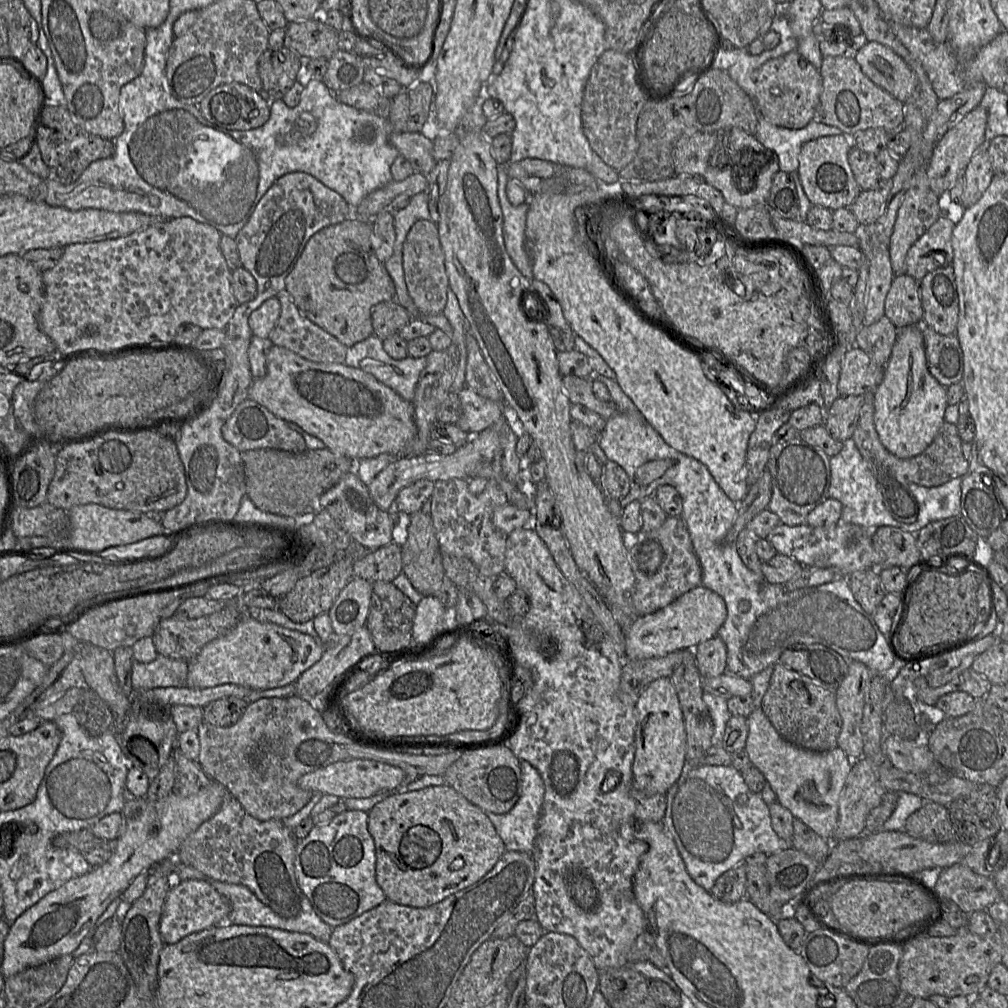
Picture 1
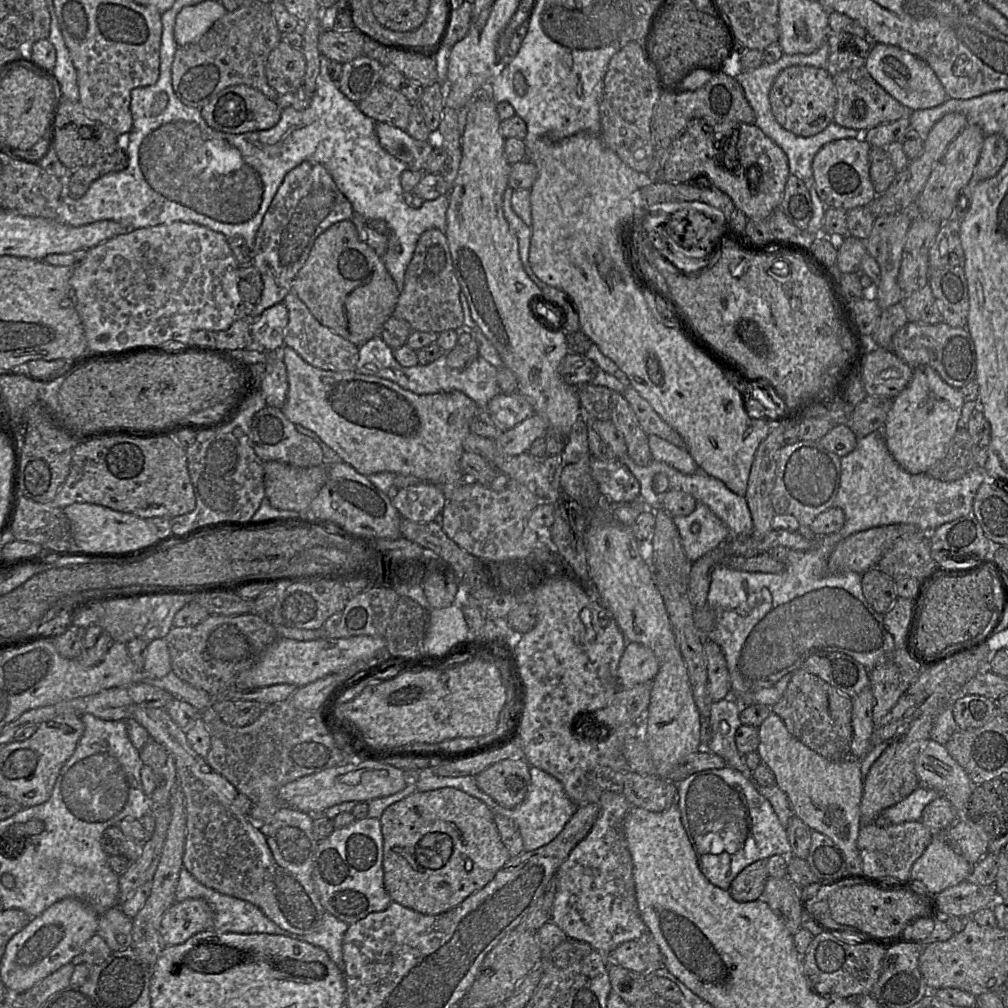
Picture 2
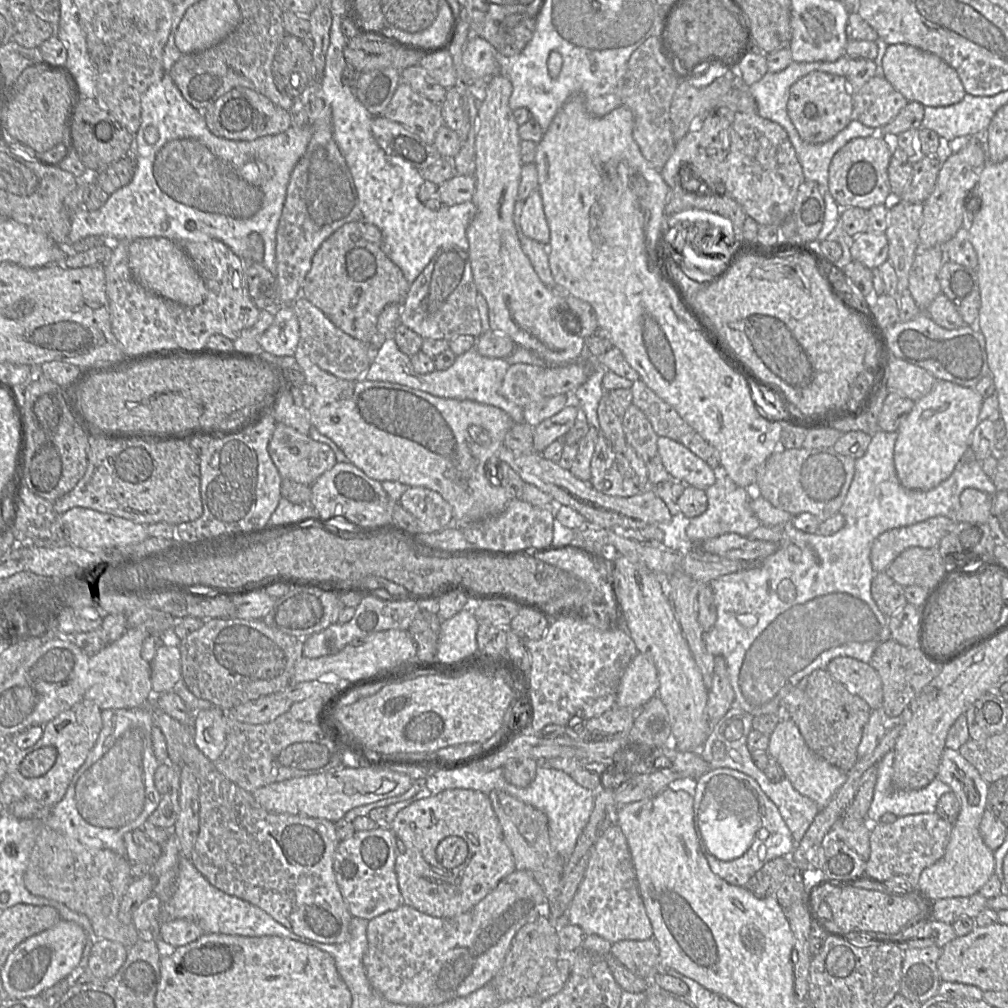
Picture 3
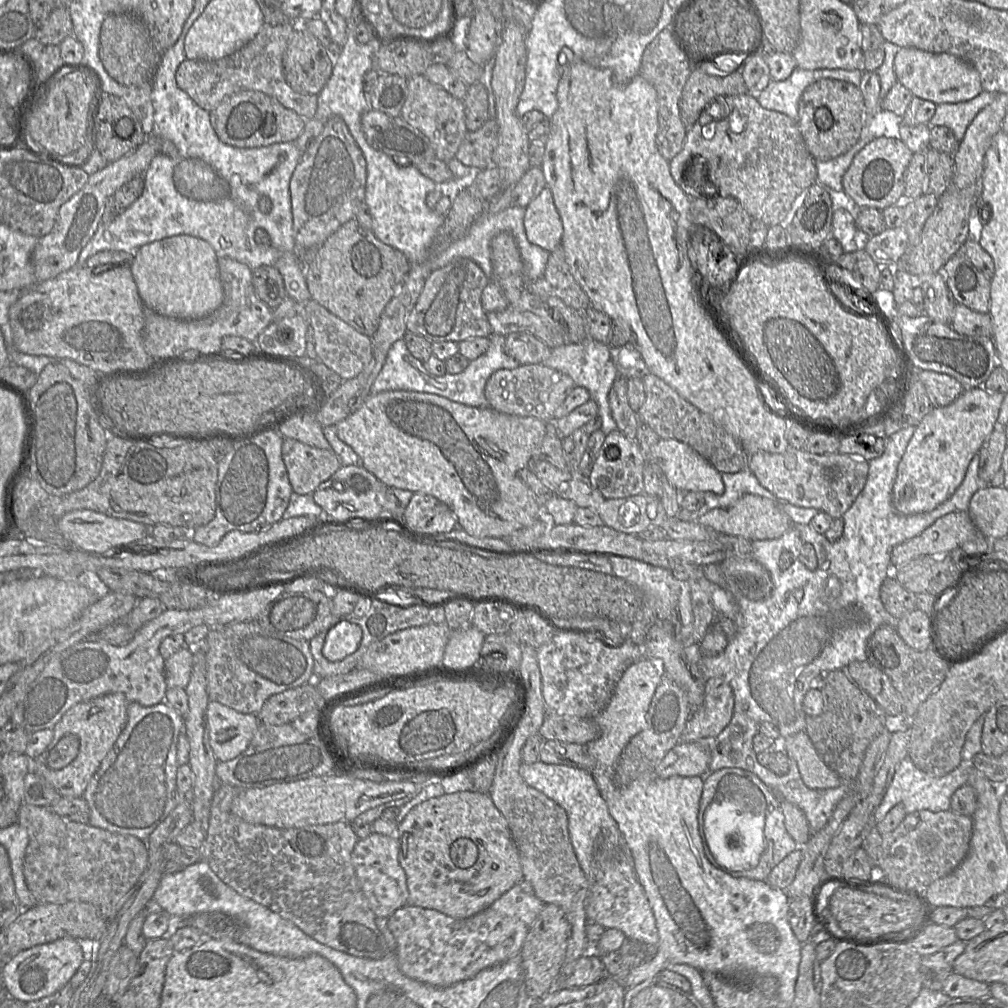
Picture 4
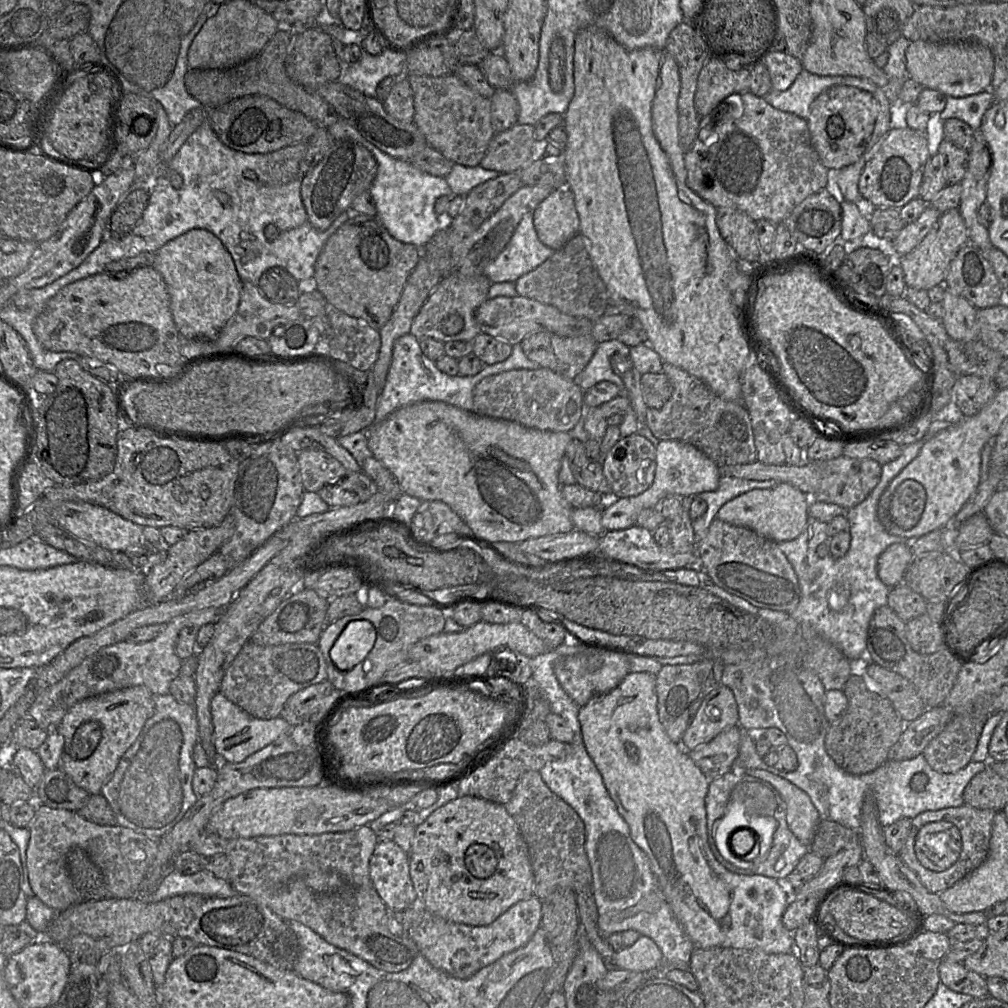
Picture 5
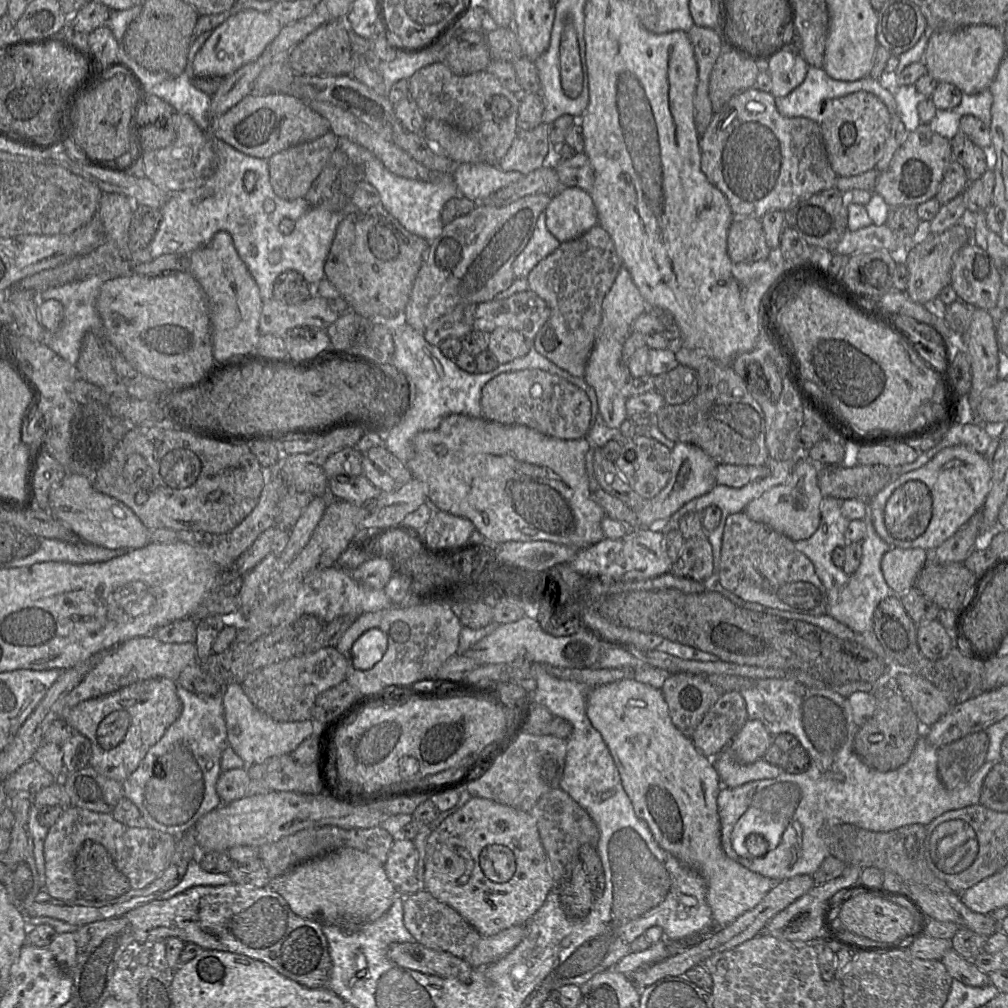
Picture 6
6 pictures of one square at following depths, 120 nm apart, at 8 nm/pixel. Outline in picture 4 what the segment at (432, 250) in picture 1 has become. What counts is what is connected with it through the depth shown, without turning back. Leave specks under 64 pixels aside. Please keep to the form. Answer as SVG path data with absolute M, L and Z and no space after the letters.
M467 258L453 259L447 265L433 270L406 319L406 330L424 337L430 343L459 343L475 337L489 337L492 331L482 308L481 295L490 280L475 262Z

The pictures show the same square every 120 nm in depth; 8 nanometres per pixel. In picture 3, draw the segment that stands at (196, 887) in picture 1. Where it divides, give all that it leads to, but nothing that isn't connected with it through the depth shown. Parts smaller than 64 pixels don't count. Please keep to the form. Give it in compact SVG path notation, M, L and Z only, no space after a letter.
M171 918L160 925L159 949L161 955L169 952L169 949L185 946L196 941L203 931L194 922L185 919Z

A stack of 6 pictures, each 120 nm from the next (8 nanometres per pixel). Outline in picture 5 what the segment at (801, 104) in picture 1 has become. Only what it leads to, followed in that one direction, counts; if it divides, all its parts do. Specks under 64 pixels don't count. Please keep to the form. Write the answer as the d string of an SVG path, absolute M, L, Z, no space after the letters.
M833 86L823 91L810 105L807 124L812 144L822 164L840 170L857 162L866 152L878 114L878 103L871 92L852 86Z

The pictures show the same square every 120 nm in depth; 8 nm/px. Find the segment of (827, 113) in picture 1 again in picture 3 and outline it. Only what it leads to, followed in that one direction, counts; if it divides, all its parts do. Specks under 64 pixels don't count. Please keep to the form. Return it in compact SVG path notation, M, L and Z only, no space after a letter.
M884 77L869 79L858 91L852 91L853 120L870 128L891 122L908 104L907 99Z

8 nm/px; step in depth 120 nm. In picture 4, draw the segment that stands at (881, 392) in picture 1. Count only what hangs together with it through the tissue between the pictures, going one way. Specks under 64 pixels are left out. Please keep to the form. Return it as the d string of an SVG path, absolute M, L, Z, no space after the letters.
M966 388L952 403L934 407L915 427L897 469L892 504L904 515L929 512L962 483L969 463L993 431L1005 393Z

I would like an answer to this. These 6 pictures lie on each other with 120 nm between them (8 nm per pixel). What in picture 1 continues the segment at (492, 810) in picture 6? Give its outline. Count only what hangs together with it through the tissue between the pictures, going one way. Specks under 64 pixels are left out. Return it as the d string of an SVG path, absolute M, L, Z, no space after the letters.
M448 785L428 786L385 798L368 812L368 831L375 843L377 884L386 899L414 908L436 904L476 883L506 852L485 812Z

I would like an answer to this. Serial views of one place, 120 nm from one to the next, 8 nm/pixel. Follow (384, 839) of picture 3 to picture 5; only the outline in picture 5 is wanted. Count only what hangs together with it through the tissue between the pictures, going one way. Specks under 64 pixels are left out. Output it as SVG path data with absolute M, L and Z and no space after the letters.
M393 840L377 843L369 874L387 912L396 916L413 905L417 895L410 878L409 857Z

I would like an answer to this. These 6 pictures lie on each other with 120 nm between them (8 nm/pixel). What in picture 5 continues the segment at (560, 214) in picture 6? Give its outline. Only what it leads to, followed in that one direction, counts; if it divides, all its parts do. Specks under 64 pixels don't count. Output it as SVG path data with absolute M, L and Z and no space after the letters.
M568 188L553 190L532 213L539 240L555 251L579 233L575 199Z

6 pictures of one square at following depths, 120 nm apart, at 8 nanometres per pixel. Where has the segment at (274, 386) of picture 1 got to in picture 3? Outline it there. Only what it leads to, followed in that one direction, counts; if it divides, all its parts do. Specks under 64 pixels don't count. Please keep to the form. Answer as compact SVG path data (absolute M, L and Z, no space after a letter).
M297 347L293 357L305 378L306 402L312 427L332 440L343 451L348 461L362 470L368 477L379 482L397 481L409 487L424 487L439 493L452 508L455 522L451 526L460 526L458 524L472 523L498 515L505 510L509 502L513 499L512 495L505 488L493 485L486 474L487 462L491 458L498 458L498 452L504 447L503 442L505 435L515 423L515 421L500 408L471 400L437 397L420 390L389 382L368 381L364 378L354 381L339 379L317 366L307 356L302 347Z

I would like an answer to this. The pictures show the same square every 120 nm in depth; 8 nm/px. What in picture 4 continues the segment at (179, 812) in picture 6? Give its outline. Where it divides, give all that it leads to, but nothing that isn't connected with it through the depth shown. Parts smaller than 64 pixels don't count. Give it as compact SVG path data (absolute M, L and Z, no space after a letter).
M130 702L127 715L127 723L123 731L90 779L83 798L90 808L89 824L147 841L156 827L180 803L180 793L176 784L179 768L177 751L180 736L186 734L185 719L166 702L152 706Z

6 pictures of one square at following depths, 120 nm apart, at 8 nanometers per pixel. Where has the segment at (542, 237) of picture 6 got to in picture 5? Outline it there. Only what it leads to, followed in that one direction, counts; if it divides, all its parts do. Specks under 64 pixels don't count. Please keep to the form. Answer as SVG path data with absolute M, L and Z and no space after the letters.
M532 215L528 231L513 233L506 248L485 268L484 275L492 283L515 282L544 263L554 252L539 240Z

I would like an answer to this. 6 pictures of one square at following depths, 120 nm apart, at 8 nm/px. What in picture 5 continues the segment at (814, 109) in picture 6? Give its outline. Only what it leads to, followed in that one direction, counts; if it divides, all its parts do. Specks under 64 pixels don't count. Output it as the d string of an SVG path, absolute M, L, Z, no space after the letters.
M803 69L793 84L785 91L771 89L763 98L767 103L781 111L793 113L807 119L814 99L833 86L852 86L868 92L879 87L865 78L855 76L819 76Z

